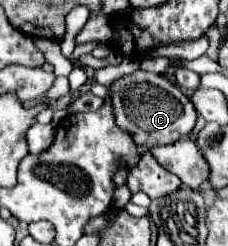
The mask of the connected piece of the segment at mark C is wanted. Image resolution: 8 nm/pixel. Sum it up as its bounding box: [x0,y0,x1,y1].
[111,70,197,148]

